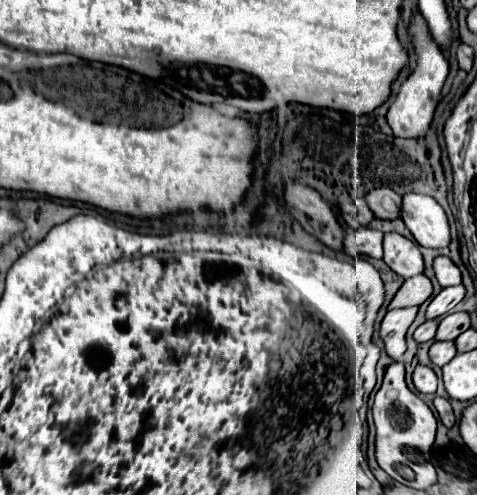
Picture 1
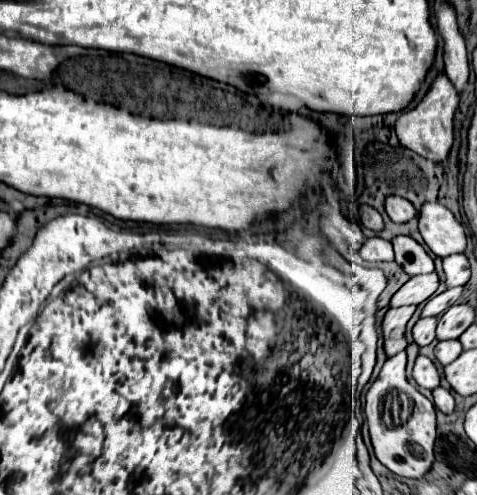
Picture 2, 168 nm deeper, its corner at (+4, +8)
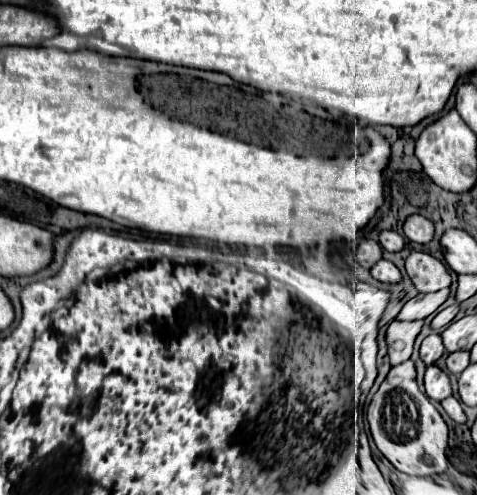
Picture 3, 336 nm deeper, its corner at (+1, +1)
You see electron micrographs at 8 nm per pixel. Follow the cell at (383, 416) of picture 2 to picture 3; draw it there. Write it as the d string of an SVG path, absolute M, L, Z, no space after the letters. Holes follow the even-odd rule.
M411 359L391 367L389 375L369 403L367 421L377 449L397 471L423 477L437 475L447 469L445 449L449 429L441 413L427 399L427 395L419 391L415 381L415 365Z

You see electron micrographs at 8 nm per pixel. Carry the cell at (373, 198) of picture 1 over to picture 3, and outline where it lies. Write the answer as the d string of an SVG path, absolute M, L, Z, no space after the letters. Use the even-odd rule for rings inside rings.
M409 215L403 223L403 233L409 241L429 243L433 239L433 223L421 215Z

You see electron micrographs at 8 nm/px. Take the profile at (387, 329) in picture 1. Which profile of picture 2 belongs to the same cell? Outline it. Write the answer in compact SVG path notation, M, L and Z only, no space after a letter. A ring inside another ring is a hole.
M414 306L390 308L384 316L382 330L384 330L384 350L388 356L394 356L406 348L406 324L414 314Z

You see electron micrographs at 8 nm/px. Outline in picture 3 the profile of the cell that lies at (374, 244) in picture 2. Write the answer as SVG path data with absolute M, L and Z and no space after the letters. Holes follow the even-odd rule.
M379 259L373 267L371 267L371 275L383 283L397 283L401 281L401 271L387 259Z

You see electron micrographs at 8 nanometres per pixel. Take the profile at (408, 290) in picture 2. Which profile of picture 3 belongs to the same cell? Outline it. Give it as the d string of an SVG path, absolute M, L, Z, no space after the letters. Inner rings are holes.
M441 289L435 293L425 293L425 295L417 295L413 299L409 299L403 309L399 311L397 319L399 321L415 321L415 319L425 319L427 315L435 313L439 309L439 305L443 305L443 301L449 297L449 289Z

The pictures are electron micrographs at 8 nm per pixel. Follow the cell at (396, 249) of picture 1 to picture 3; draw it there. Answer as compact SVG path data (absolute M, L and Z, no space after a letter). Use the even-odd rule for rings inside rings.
M411 251L411 255L405 259L405 271L419 293L433 293L451 285L447 267L423 251Z

